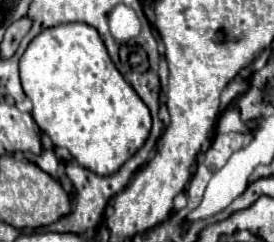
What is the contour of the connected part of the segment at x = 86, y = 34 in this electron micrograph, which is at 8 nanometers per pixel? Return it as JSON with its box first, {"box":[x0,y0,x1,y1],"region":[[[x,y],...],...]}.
{"box":[21,23,151,177],"region":[[[65,23],[45,29],[37,35],[21,57],[21,85],[33,103],[33,119],[43,129],[55,147],[63,147],[85,169],[107,177],[117,173],[123,163],[135,155],[149,137],[151,115],[141,97],[131,89],[123,75],[113,65],[97,29],[85,23]]]}

